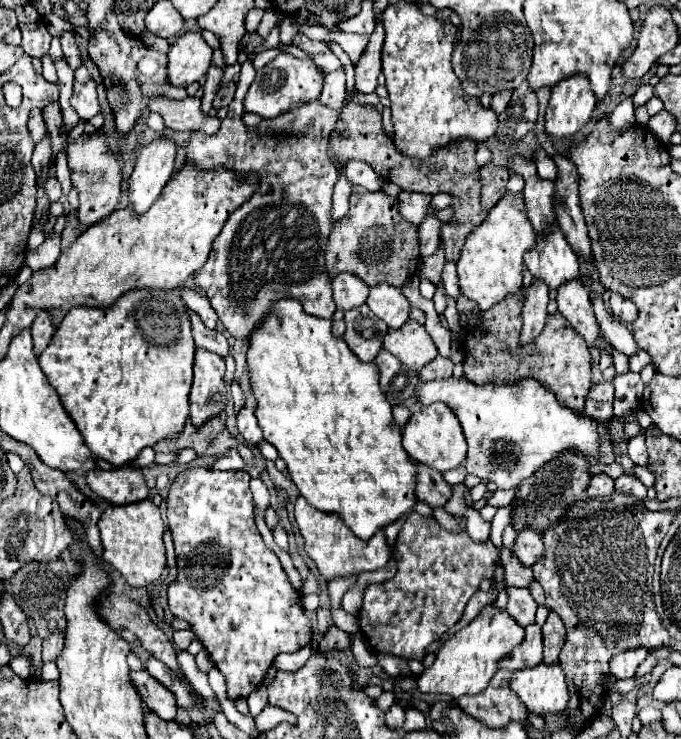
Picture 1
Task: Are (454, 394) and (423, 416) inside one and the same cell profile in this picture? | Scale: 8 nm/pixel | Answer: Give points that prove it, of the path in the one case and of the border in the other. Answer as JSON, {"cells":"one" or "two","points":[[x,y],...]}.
{"cells":"two","points":[[421,406],[437,402],[447,403],[447,406],[450,406],[463,429]]}

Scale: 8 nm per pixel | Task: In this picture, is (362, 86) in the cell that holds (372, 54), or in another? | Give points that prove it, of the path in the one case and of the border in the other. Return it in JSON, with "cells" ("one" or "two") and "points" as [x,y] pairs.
{"cells":"one","points":[[360,75]]}

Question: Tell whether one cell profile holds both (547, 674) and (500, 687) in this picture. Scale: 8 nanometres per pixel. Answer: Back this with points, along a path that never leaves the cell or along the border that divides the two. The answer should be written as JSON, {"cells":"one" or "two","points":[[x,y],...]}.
{"cells":"two","points":[[511,672],[511,690],[514,691],[515,696],[518,696],[525,703],[525,706],[527,707],[528,711]]}

